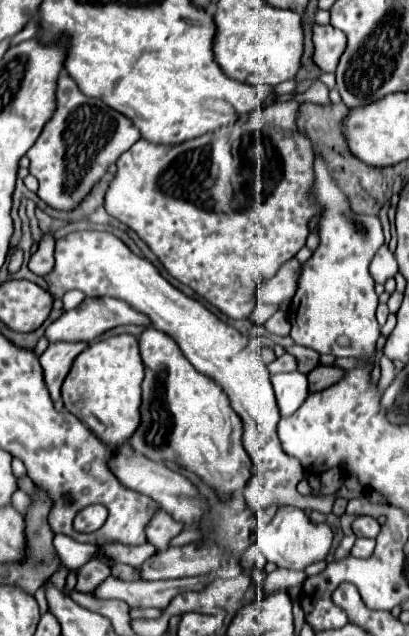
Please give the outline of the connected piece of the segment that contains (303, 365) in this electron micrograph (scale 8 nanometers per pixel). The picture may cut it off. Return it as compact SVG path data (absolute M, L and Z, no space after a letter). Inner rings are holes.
M290 346L290 348L284 348L288 354L292 354L298 362L298 370L302 374L308 374L316 364L318 364L318 354L314 350L308 350L308 348L302 348L302 346Z

